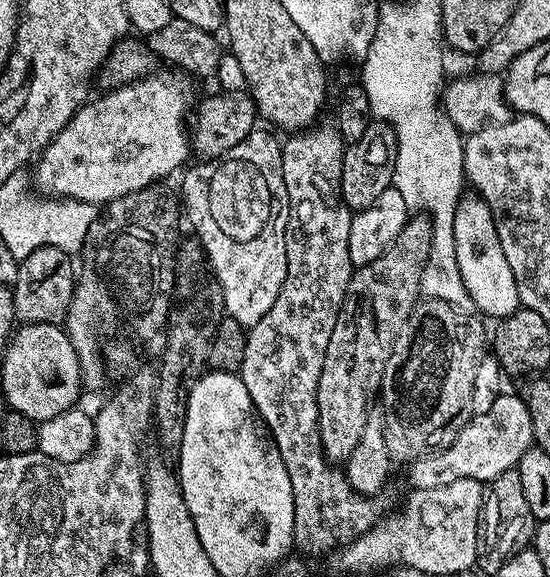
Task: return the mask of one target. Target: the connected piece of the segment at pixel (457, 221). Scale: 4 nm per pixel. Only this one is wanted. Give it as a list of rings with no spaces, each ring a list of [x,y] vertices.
[[[478,194],[464,195],[455,207],[452,218],[452,234],[455,243],[457,270],[460,271],[460,283],[467,291],[466,299],[475,303],[475,308],[484,317],[502,318],[518,312],[521,305],[517,294],[517,282],[513,282],[513,270],[509,270],[509,262],[505,254],[498,250],[486,252],[483,248],[474,248],[471,240],[478,236],[497,237],[497,226],[493,214]]]

